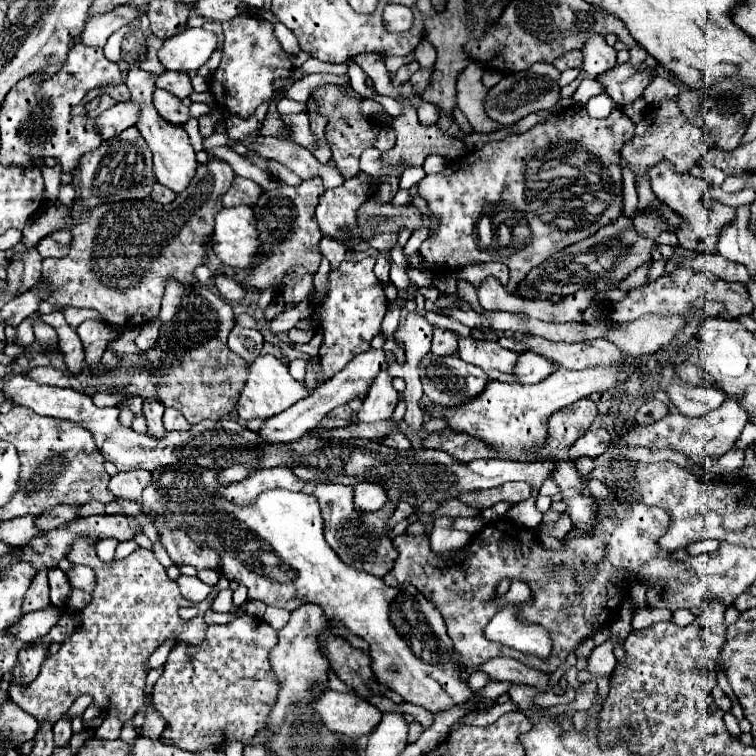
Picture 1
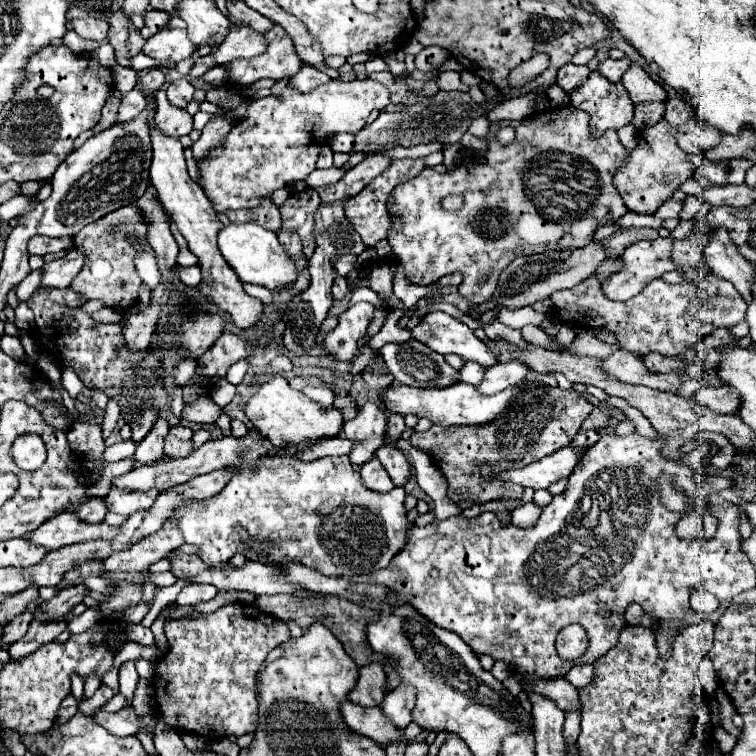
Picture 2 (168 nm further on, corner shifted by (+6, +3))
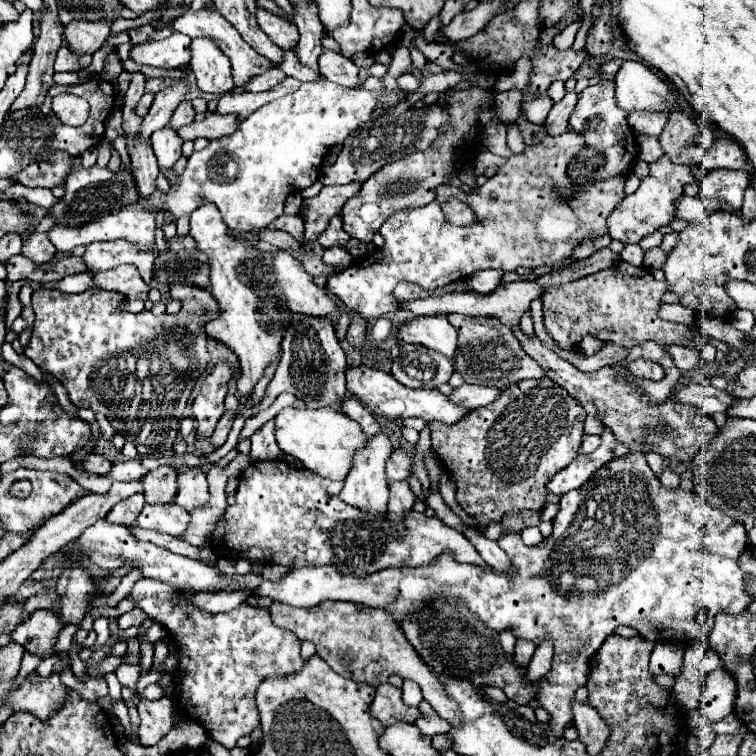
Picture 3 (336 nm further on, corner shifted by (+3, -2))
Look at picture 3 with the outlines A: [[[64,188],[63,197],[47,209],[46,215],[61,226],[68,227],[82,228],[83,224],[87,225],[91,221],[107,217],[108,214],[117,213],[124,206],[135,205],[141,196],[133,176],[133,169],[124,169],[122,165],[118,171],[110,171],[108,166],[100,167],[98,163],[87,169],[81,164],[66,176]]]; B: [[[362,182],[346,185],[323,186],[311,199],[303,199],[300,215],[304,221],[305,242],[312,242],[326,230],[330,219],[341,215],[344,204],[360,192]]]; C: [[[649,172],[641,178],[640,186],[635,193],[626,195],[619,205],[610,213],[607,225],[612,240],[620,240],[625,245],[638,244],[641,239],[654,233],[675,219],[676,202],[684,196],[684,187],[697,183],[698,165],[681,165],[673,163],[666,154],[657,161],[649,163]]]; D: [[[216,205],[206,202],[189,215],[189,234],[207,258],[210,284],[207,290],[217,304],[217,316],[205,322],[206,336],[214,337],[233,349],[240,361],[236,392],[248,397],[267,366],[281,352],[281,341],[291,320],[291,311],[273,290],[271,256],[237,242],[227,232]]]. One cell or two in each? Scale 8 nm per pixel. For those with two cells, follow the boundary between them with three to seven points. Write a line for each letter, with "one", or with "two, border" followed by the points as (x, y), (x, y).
A: one
B: one
C: one
D: one

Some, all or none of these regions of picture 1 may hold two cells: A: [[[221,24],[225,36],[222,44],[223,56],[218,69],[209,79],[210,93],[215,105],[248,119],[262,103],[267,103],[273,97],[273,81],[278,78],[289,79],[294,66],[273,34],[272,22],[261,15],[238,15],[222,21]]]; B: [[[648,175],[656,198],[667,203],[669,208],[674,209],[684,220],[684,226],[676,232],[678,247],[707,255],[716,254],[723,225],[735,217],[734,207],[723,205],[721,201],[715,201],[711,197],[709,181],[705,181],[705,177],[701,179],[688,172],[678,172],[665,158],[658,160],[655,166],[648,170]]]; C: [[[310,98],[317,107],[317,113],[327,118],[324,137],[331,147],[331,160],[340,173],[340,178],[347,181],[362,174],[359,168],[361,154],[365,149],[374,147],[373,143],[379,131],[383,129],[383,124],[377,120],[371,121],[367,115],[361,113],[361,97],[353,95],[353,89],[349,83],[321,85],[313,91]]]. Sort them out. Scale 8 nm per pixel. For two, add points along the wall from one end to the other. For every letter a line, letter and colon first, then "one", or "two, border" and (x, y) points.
A: one
B: one
C: one

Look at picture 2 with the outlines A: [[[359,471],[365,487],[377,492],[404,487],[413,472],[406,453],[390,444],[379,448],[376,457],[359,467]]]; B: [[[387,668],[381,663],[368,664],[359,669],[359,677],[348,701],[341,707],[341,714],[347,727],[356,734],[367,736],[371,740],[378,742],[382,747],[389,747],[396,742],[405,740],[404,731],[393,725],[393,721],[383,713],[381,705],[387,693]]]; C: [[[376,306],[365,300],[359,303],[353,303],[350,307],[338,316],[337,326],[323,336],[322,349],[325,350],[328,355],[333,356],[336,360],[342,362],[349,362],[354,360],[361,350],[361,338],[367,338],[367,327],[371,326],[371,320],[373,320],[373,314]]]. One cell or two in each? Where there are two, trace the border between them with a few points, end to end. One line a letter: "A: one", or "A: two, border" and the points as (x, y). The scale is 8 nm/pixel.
A: two, border (375, 457), (387, 472), (394, 486)
B: two, border (348, 701), (350, 700), (364, 707), (380, 707)
C: one

